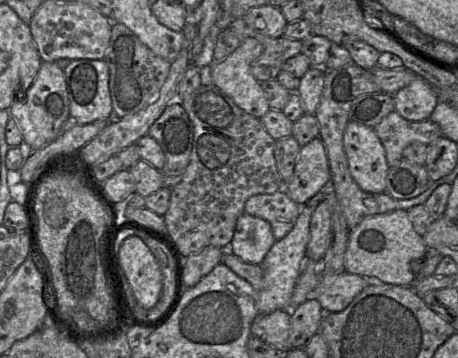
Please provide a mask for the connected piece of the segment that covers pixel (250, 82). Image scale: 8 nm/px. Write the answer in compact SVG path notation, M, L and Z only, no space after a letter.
M246 38L229 56L213 63L211 75L213 84L229 96L234 103L248 114L261 119L269 110L269 103L261 83L253 76L251 64L263 52L263 45L255 38Z

